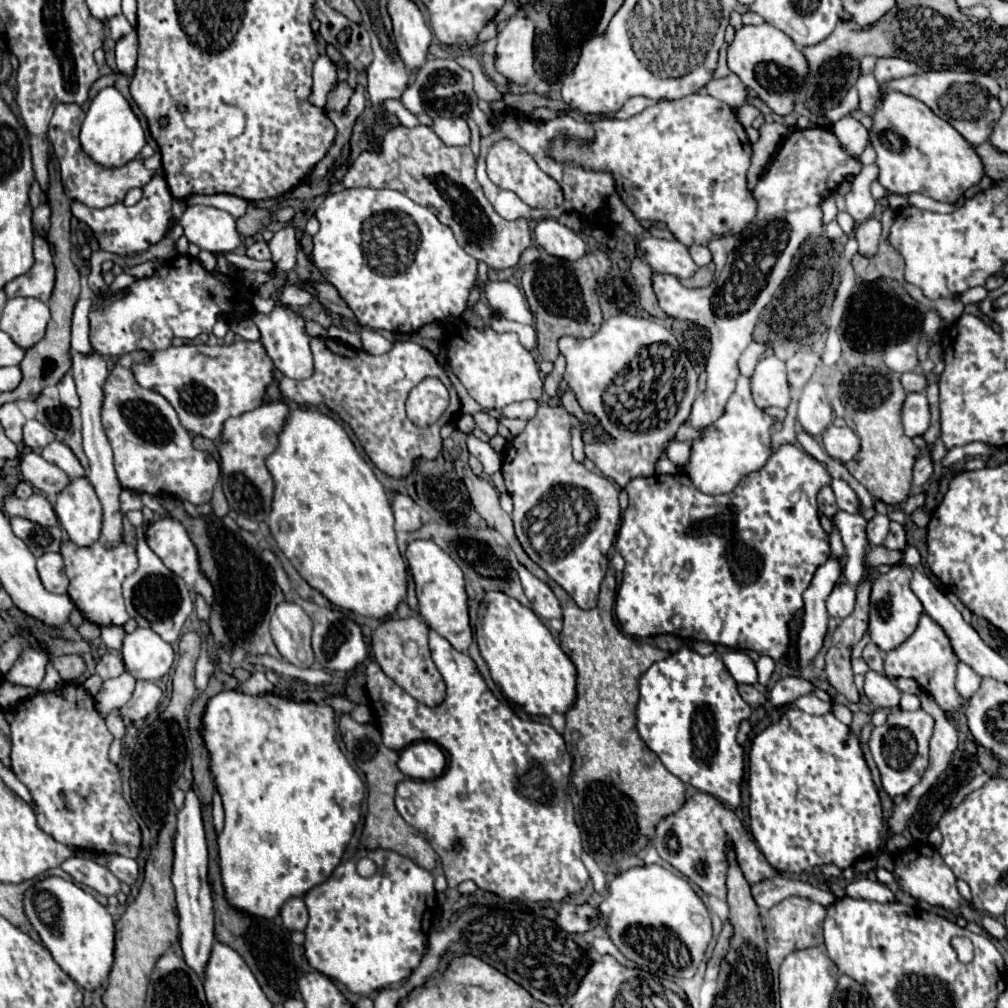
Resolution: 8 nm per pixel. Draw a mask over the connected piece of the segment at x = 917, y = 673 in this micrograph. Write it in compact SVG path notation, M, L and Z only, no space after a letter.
M922 612L916 632L898 648L886 652L884 672L890 680L896 680L900 676L914 678L920 684L920 688L928 692L944 712L954 712L966 704L966 700L960 700L960 694L956 692L956 664L958 662L960 660L954 654L946 632L926 612Z

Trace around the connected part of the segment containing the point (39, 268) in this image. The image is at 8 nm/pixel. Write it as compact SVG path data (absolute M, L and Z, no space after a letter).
M38 234L34 236L32 244L34 244L34 266L26 274L10 280L4 290L6 290L8 298L32 296L32 298L46 302L52 294L52 288L54 288L52 252L50 252L46 238L42 238Z

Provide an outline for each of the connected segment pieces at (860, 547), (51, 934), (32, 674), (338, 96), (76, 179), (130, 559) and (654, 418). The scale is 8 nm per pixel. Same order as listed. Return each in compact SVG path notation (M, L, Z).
M838 512L832 520L842 536L844 544L844 556L846 556L846 566L844 566L844 576L848 584L860 584L864 576L864 556L868 550L868 536L866 536L866 520L862 514L848 514L848 512Z
M50 876L28 888L24 910L30 924L40 934L42 944L78 986L96 990L108 980L114 960L114 918L92 894L78 888L74 882Z
M30 644L30 648L26 648L20 654L20 658L16 660L16 664L8 670L6 680L12 684L20 684L20 686L38 690L38 686L44 678L44 668L46 668L48 660L50 660L48 654L44 654L42 650L38 650L36 646Z
M340 82L330 94L328 94L328 102L326 102L326 110L344 110L348 106L348 100L352 96L352 88L348 82Z
M58 104L48 126L48 140L60 162L64 190L72 200L78 200L90 208L106 208L122 202L126 192L132 188L142 188L154 176L154 170L146 170L140 160L130 160L120 168L100 168L100 164L96 164L78 142L78 124L82 124L82 120L84 112L78 104Z
M102 540L88 548L80 548L72 542L62 542L60 554L66 564L66 576L70 580L68 594L72 602L80 608L80 612L94 624L100 626L122 626L128 620L128 612L124 608L124 598L122 598L122 580L132 574L138 566L136 560L136 550L128 544L120 544L118 548L108 550Z
M620 314L606 320L592 338L562 336L558 348L566 358L564 382L574 390L580 406L592 414L610 436L608 442L586 446L586 458L590 458L608 480L620 486L626 486L636 476L654 476L656 460L664 452L668 440L674 438L680 424L690 416L692 402L698 396L698 374L674 334L654 320Z

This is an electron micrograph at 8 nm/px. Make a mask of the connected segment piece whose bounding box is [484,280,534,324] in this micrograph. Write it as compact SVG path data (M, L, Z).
M490 282L484 284L484 296L492 302L500 298L500 310L496 310L500 316L508 320L516 320L522 324L534 324L534 316L528 310L522 292L510 284L510 282Z

